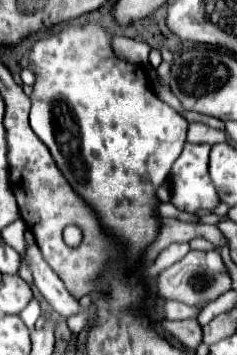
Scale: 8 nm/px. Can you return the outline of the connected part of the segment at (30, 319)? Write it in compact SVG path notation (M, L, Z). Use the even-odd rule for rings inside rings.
M33 296L33 298L31 298L31 304L25 306L25 310L23 310L19 316L21 316L21 320L27 324L27 328L33 330L39 314L41 314L41 306L39 306L39 300Z

